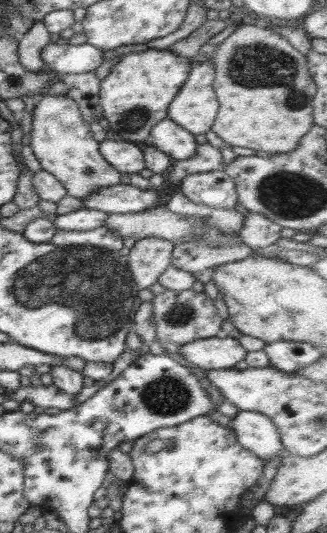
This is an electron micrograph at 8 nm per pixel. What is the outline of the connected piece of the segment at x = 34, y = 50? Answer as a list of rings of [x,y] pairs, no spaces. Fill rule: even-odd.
[[[35,21],[32,26],[25,35],[19,38],[17,54],[19,62],[28,71],[39,72],[46,67],[41,53],[49,44],[51,37],[42,21]]]

